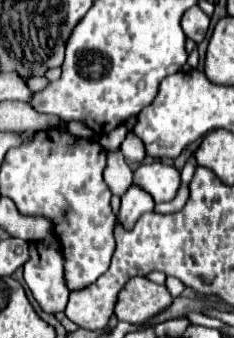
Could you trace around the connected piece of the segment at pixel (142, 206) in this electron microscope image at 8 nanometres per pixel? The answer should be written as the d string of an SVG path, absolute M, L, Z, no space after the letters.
M130 186L128 192L122 196L122 206L120 206L120 212L118 212L118 220L126 230L130 230L142 214L152 212L152 210L154 210L152 196L146 194L144 190L140 190L138 186Z

